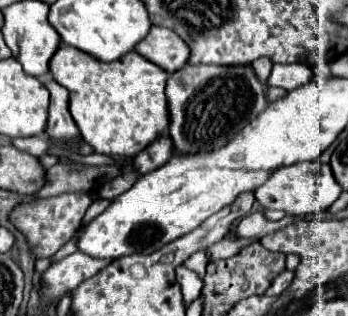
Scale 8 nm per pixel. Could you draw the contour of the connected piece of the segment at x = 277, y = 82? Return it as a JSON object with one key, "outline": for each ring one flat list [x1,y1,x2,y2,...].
{"outline":[[274,65,268,77,268,85,290,91,298,85,304,85,310,79,312,79,312,69,308,65]]}

